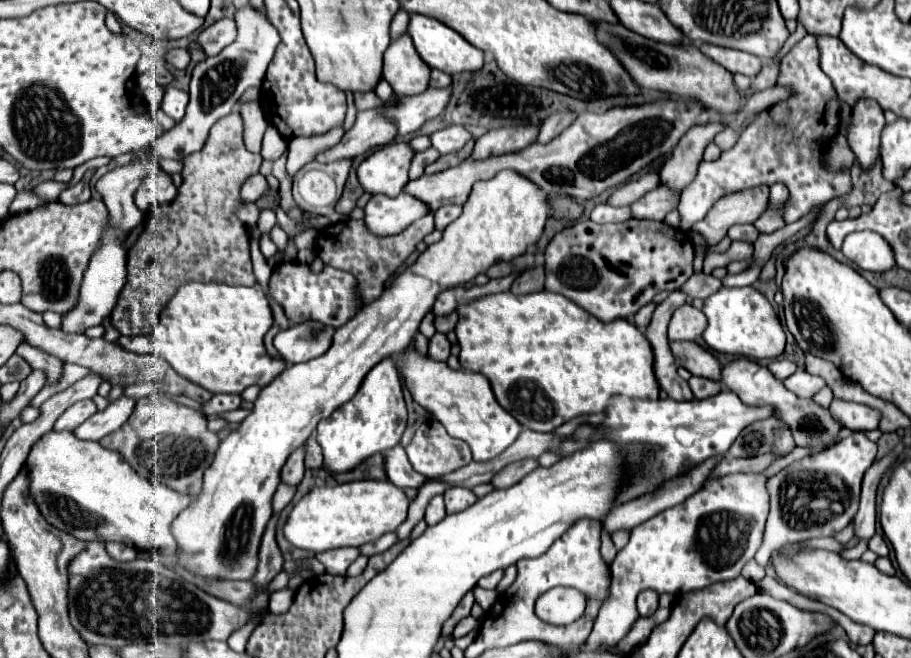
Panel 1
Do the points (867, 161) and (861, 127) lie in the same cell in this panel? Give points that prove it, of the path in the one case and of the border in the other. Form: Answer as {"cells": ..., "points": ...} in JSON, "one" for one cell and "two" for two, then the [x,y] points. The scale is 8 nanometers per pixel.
{"cells":"one","points":[[865,144]]}

